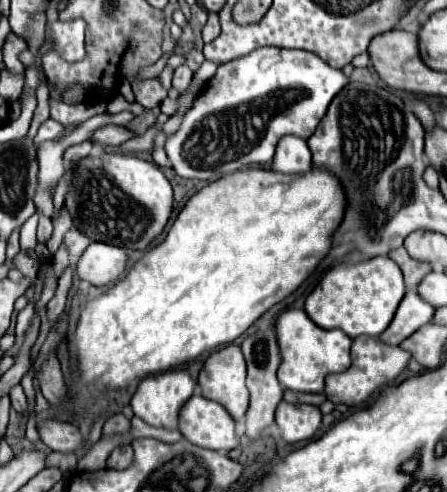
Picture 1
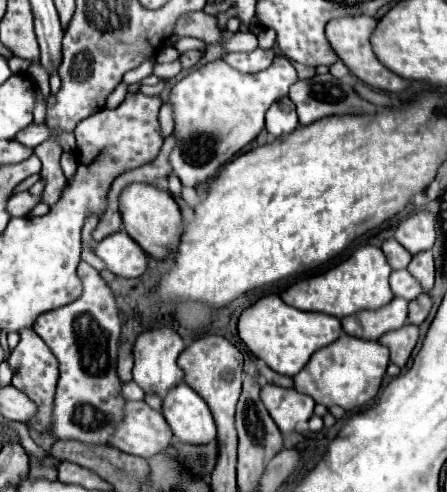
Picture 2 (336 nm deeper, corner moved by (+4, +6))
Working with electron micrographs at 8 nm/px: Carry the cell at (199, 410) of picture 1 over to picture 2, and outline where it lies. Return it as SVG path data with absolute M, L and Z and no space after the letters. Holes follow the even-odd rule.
M184 382L164 398L162 414L174 436L188 444L206 444L216 438L216 424L208 404Z

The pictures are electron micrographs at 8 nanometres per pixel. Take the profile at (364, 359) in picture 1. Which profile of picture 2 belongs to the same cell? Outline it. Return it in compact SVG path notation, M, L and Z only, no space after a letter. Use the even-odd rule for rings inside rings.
M344 334L340 340L328 344L328 348L320 348L312 354L312 360L294 376L294 388L312 396L316 404L324 404L326 408L342 406L344 410L354 410L368 404L378 394L388 360L388 348L382 344Z

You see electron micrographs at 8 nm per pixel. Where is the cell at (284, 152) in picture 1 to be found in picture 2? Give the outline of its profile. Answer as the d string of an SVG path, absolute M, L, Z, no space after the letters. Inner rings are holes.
M288 96L280 98L276 104L272 104L272 108L268 108L268 112L266 112L266 130L274 138L292 132L296 126L298 126L296 108L294 108L294 104Z

